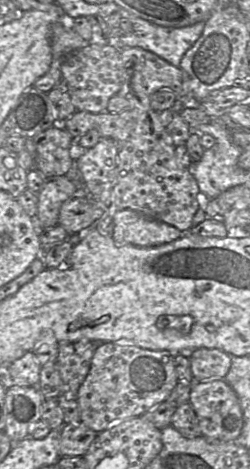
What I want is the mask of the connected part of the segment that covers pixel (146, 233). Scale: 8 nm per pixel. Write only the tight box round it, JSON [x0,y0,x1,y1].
[112,209,184,247]

